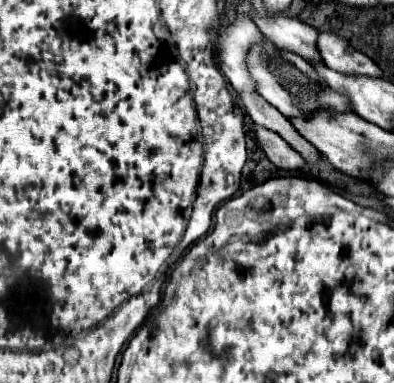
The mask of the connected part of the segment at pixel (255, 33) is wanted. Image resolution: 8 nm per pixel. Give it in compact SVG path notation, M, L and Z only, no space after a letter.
M250 16L236 18L218 30L216 48L220 58L220 70L238 92L254 90L254 82L250 80L246 70L246 54L248 48L258 40L262 40L262 34L250 20Z

